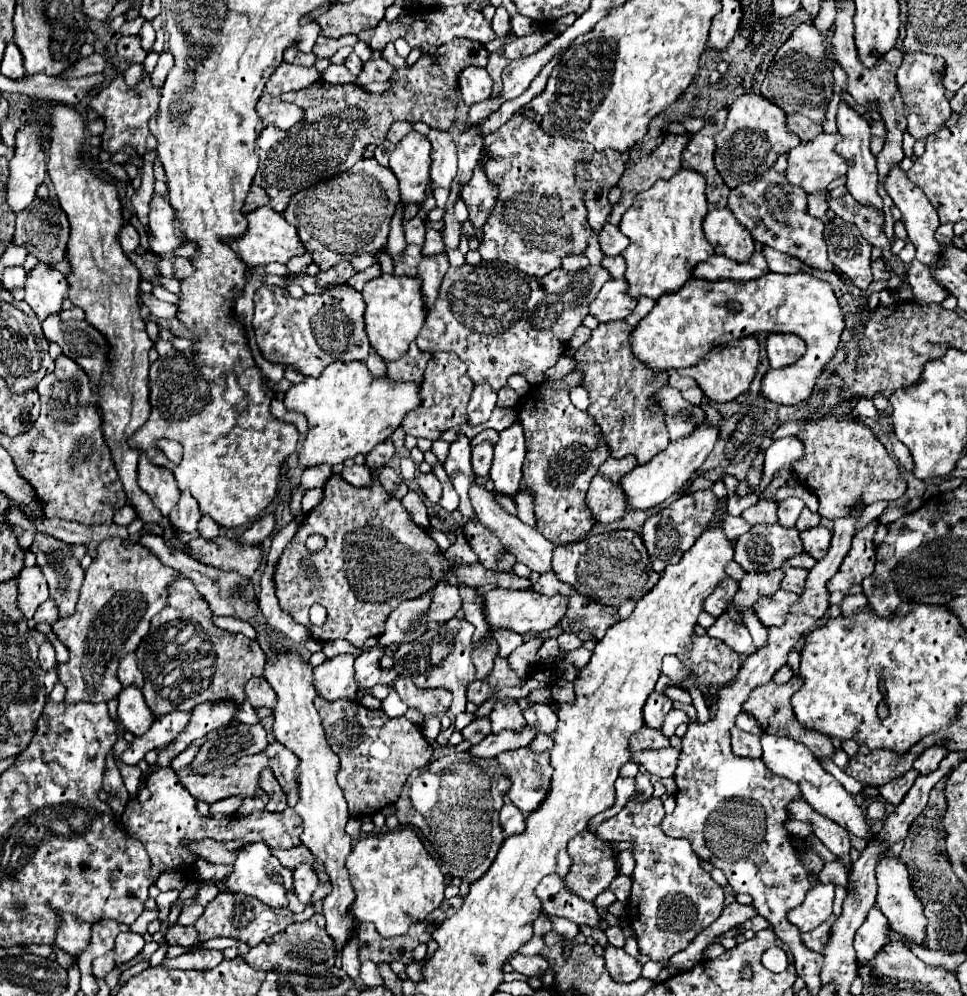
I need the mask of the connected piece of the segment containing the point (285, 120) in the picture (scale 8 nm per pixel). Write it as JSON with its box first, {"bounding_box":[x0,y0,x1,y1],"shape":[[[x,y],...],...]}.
{"bounding_box":[257,94,303,130],"shape":[[[263,94],[257,102],[257,114],[261,114],[263,124],[273,124],[281,130],[289,130],[303,120],[303,110],[297,104],[283,102],[271,94]]]}

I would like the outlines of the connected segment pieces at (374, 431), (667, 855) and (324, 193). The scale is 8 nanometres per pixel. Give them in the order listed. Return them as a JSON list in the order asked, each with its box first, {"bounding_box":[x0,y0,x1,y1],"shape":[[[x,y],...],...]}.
[{"bounding_box":[285,362,419,468],"shape":[[[333,362],[319,378],[303,378],[285,394],[285,406],[299,412],[309,422],[307,438],[299,452],[299,468],[321,464],[341,464],[357,454],[369,454],[379,442],[387,440],[401,424],[403,416],[419,406],[419,386],[397,384],[391,378],[373,378],[365,362]]]},{"bounding_box":[595,796,725,962],"shape":[[[631,796],[625,808],[617,816],[599,824],[595,832],[595,836],[603,842],[627,840],[633,844],[631,852],[635,856],[635,870],[631,874],[633,884],[631,884],[631,896],[629,896],[629,922],[637,936],[639,952],[649,956],[655,962],[669,962],[669,958],[675,952],[685,950],[701,930],[705,930],[711,922],[715,922],[721,916],[725,908],[723,888],[719,888],[719,884],[713,882],[711,874],[707,874],[701,868],[701,860],[691,850],[691,842],[687,842],[685,838],[667,838],[667,834],[663,834],[663,828],[661,828],[663,816],[665,816],[665,808],[661,798],[651,796],[647,798],[647,802],[639,802],[635,796]]]},{"bounding_box":[285,158,399,270],"shape":[[[363,158],[359,160],[351,170],[345,170],[343,174],[337,174],[335,178],[329,178],[325,182],[319,182],[307,190],[299,190],[293,194],[285,218],[289,224],[293,224],[299,232],[299,238],[303,246],[313,254],[313,262],[321,270],[329,270],[341,260],[349,260],[351,256],[359,254],[373,254],[387,244],[387,234],[389,234],[389,222],[395,214],[395,208],[399,204],[399,186],[393,170],[383,168],[375,158]]]}]

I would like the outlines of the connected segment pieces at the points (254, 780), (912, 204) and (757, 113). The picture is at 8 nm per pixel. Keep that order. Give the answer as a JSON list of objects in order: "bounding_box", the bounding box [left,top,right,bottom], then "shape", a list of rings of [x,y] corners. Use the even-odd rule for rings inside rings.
[{"bounding_box":[177,752,269,804],"shape":[[[261,752],[261,754],[241,758],[229,768],[219,768],[209,776],[193,774],[189,766],[179,770],[177,776],[195,800],[205,800],[213,804],[233,794],[251,796],[259,786],[259,772],[265,766],[269,766],[269,762],[267,762],[267,756]]]},{"bounding_box":[885,164,939,266],"shape":[[[895,164],[887,178],[885,178],[885,190],[887,194],[893,198],[895,206],[901,210],[901,216],[903,216],[903,222],[905,222],[905,228],[907,228],[907,236],[909,240],[915,244],[917,248],[917,260],[921,260],[923,264],[927,266],[937,266],[937,258],[939,258],[939,242],[935,240],[935,230],[939,226],[939,216],[935,214],[935,208],[931,206],[931,202],[927,202],[927,196],[923,194],[923,190],[919,190],[909,178],[907,178],[907,172]]]},{"bounding_box":[715,94,799,188],"shape":[[[743,94],[729,106],[725,128],[715,136],[715,166],[729,188],[743,182],[753,182],[757,176],[767,172],[775,160],[787,150],[799,144],[799,138],[787,126],[787,116],[779,106],[761,94]]]}]

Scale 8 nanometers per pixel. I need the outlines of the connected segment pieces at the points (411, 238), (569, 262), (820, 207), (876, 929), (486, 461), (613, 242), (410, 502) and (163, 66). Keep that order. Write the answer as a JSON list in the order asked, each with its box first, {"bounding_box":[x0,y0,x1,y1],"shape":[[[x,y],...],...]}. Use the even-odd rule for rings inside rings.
[{"bounding_box":[403,216,425,246],"shape":[[[415,216],[409,222],[405,222],[403,228],[405,228],[407,244],[417,244],[417,246],[425,244],[425,222],[419,216]]]},{"bounding_box":[563,254,589,272],"shape":[[[569,254],[569,256],[565,256],[563,258],[563,270],[567,270],[567,272],[575,272],[575,270],[583,270],[583,268],[587,268],[589,266],[589,260],[583,256],[583,254],[579,254],[579,256],[575,256],[575,254]]]},{"bounding_box":[807,192,827,218],"shape":[[[819,192],[819,194],[809,194],[809,204],[807,204],[807,212],[815,218],[823,218],[827,212],[827,192]]]},{"bounding_box":[853,906,889,966],"shape":[[[873,906],[867,914],[867,920],[861,924],[861,928],[855,934],[853,948],[857,952],[857,966],[863,966],[863,962],[871,962],[875,954],[889,942],[889,928],[887,918],[883,918],[883,912]]]},{"bounding_box":[471,442,495,478],"shape":[[[481,442],[481,444],[473,446],[473,450],[471,450],[471,464],[473,464],[475,476],[485,478],[489,474],[491,460],[493,460],[493,448],[495,448],[495,444],[491,444],[491,442]]]},{"bounding_box":[599,224,629,256],"shape":[[[613,224],[603,226],[599,244],[601,244],[601,250],[605,252],[605,256],[619,256],[623,252],[623,248],[627,248],[627,242],[629,242],[629,238],[619,230],[619,226],[613,226]]]},{"bounding_box":[401,492,431,530],"shape":[[[407,492],[407,494],[403,496],[401,504],[409,510],[409,514],[411,514],[411,518],[413,518],[413,522],[415,522],[417,526],[423,526],[425,530],[429,530],[429,528],[431,528],[427,508],[425,508],[425,504],[423,504],[423,500],[419,498],[419,494],[417,494],[417,492]]]},{"bounding_box":[151,52,173,88],"shape":[[[163,52],[161,58],[159,58],[159,62],[157,62],[157,66],[155,66],[155,70],[153,70],[153,74],[151,74],[153,86],[163,88],[163,82],[165,82],[165,78],[167,78],[171,66],[173,66],[173,56],[171,56],[169,52]]]}]

